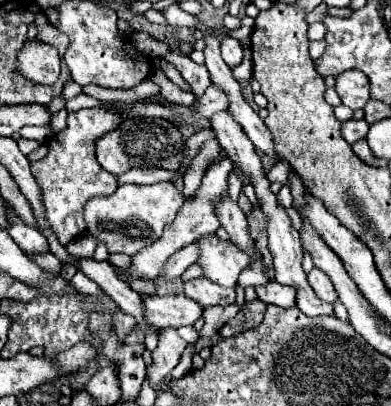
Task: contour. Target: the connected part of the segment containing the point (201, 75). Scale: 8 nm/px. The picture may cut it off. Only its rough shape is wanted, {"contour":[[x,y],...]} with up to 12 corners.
{"contour":[[171,52],[165,58],[185,76],[195,98],[209,86],[205,64]]}

